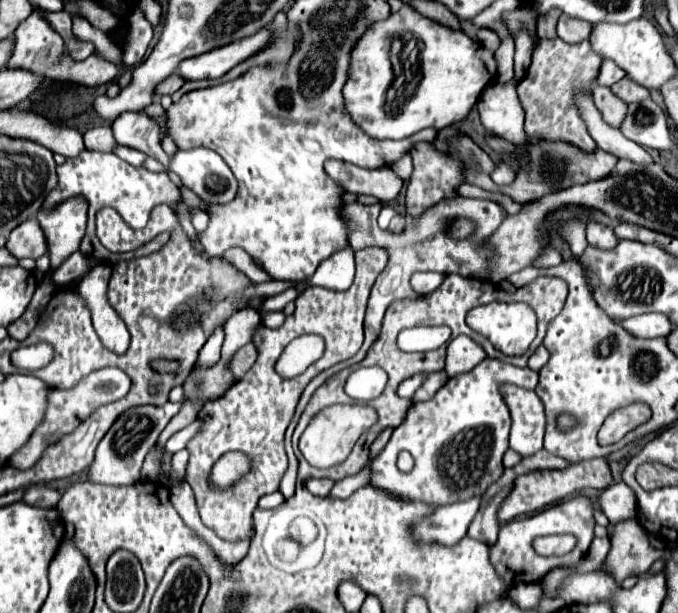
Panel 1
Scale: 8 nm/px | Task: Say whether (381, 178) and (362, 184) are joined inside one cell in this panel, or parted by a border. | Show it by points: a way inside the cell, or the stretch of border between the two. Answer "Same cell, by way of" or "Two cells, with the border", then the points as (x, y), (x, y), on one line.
Same cell, by way of (371, 181)

